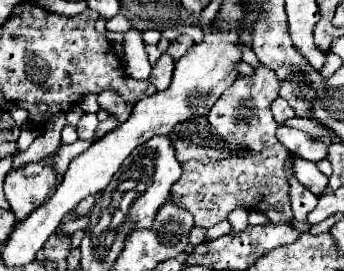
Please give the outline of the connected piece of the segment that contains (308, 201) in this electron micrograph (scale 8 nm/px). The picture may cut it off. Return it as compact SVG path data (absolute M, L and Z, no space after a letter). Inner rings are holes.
M288 154L288 158L286 158L286 174L288 174L288 182L290 182L290 194L292 194L292 212L294 212L294 218L298 222L302 222L316 208L318 198L296 180L296 176L292 172L292 156L294 154Z

